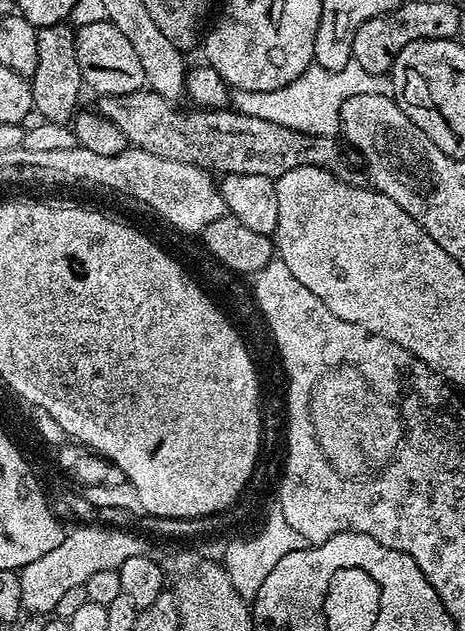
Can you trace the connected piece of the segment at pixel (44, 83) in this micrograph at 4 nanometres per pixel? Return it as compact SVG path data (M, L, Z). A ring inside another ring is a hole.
M65 23L42 27L38 30L37 67L30 77L32 110L44 122L63 124L70 122L79 105L79 93L83 90L80 66L77 64L74 30Z

